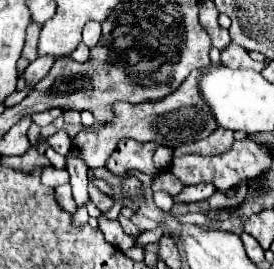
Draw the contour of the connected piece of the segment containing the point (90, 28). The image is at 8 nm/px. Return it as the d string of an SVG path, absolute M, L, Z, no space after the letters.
M87 22L83 28L83 42L89 48L95 48L99 38L101 38L101 24L99 22Z

